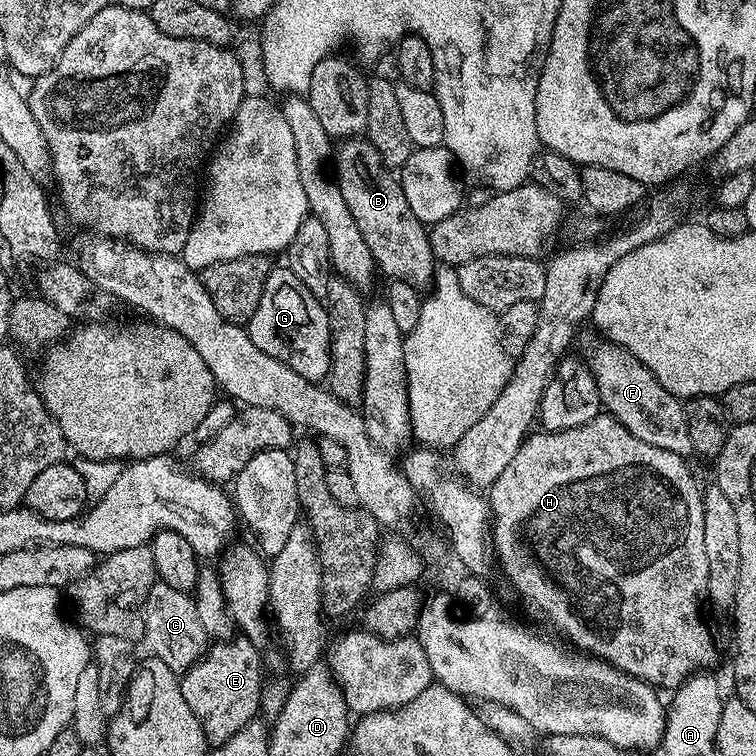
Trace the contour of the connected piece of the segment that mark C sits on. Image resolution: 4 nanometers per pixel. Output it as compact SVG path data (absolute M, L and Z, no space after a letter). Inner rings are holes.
M156 583L146 594L142 609L144 618L143 647L149 648L151 655L157 660L166 662L170 670L177 674L183 674L189 668L193 668L204 653L210 647L210 641L206 634L206 626L198 619L196 601L191 595L182 590L174 590L174 586Z

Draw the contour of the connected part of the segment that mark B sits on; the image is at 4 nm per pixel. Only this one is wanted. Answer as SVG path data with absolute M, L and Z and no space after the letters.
M348 138L341 144L344 145L342 145L341 148L339 145L334 152L334 175L338 182L338 186L342 190L342 198L346 198L346 206L350 210L350 214L354 214L354 222L358 222L358 230L362 233L362 239L366 241L366 246L370 246L370 254L374 258L377 269L379 269L381 273L384 271L386 275L392 276L388 278L391 278L393 281L401 284L408 284L411 288L415 288L417 290L431 289L434 283L438 261L436 259L436 255L432 253L432 247L428 241L429 229L421 220L414 218L414 210L410 210L410 204L406 202L406 198L402 194L402 186L400 185L397 173L393 171L393 169L387 168L387 166L382 162L382 158L378 154L378 150L374 150L374 146L369 140L367 140L367 138Z

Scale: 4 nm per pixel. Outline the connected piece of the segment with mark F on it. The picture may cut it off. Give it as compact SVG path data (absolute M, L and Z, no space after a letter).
M591 331L579 333L578 352L593 372L603 411L622 422L634 438L642 438L642 442L650 442L650 446L662 446L662 450L670 450L679 456L691 457L693 451L690 430L686 430L685 401L670 394L670 390L654 378L652 371L641 360L634 358L634 354L630 354L630 350L618 346L599 331Z

